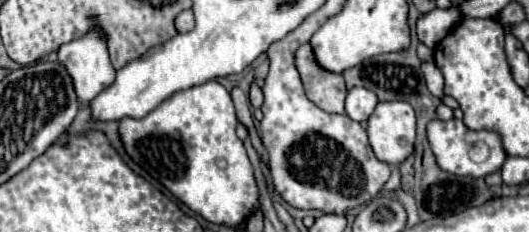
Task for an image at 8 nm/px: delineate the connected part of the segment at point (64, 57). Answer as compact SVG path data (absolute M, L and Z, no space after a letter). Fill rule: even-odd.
M93 29L85 37L63 43L57 49L59 63L63 63L73 77L79 101L87 107L91 97L97 97L111 81L115 81L115 69L109 61L103 35Z

